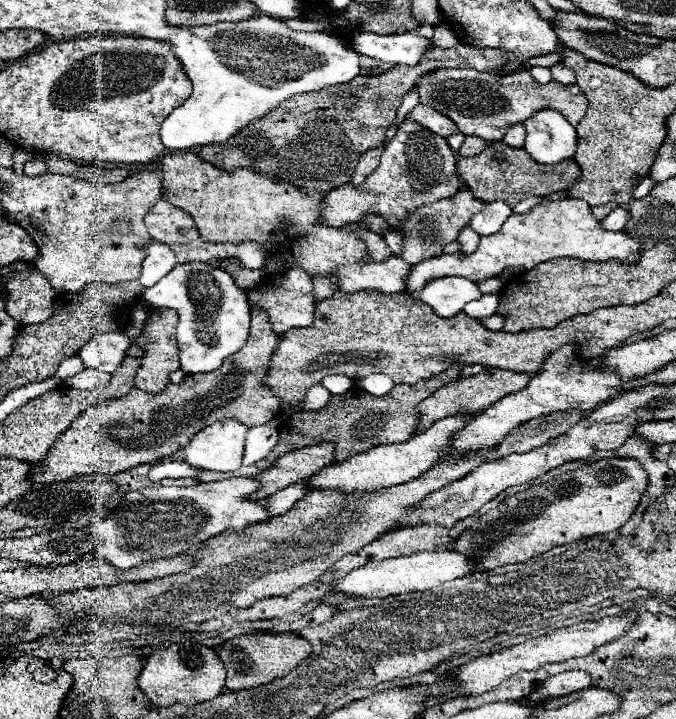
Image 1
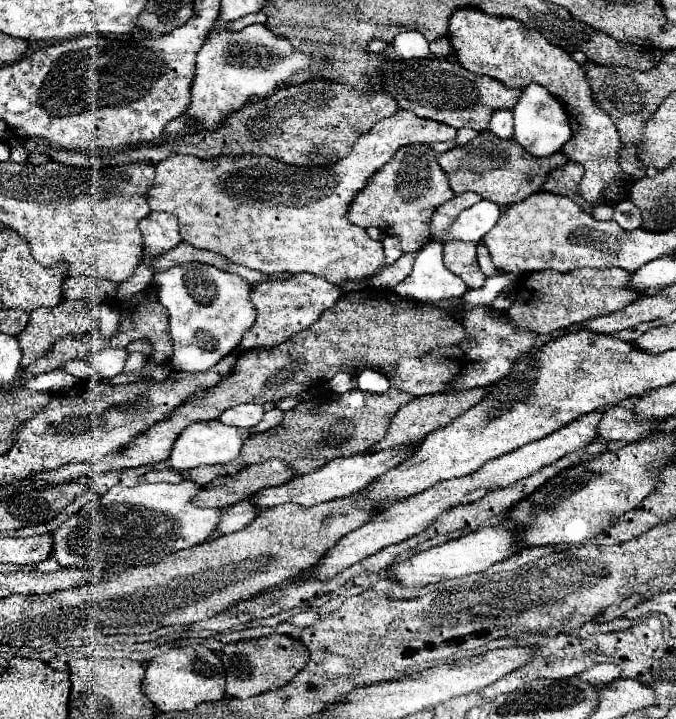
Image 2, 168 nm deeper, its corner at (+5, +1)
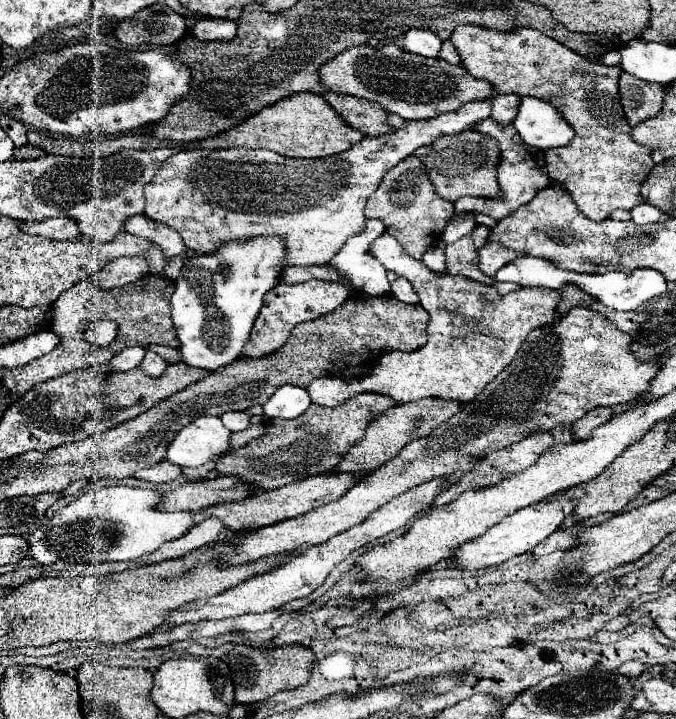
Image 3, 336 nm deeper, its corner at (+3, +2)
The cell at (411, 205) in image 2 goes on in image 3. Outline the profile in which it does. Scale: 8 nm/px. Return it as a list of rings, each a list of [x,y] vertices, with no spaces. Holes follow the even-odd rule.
[[[409,156],[391,168],[365,204],[365,216],[381,220],[385,224],[385,232],[391,234],[403,250],[417,260],[421,260],[435,242],[439,242],[443,226],[453,214],[453,202],[447,202],[435,194],[421,160],[415,156]]]

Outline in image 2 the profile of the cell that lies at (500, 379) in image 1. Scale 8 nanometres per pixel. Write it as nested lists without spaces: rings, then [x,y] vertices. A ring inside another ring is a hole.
[[[477,387],[477,389],[469,389],[469,391],[443,391],[437,395],[423,395],[423,397],[415,397],[413,401],[409,401],[407,405],[403,405],[397,415],[391,419],[389,431],[387,435],[375,443],[375,447],[371,447],[369,451],[379,451],[379,449],[389,449],[395,445],[407,445],[407,443],[419,443],[421,439],[425,439],[425,435],[433,433],[435,429],[441,429],[443,425],[449,425],[453,419],[457,419],[459,415],[463,415],[465,411],[469,411],[469,407],[473,407],[477,401],[481,401],[485,397],[485,387]]]

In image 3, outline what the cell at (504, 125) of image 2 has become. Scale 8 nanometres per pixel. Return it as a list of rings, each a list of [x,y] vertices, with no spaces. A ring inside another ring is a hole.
[[[517,94],[495,96],[495,98],[493,98],[493,112],[491,112],[491,118],[495,118],[495,122],[499,122],[499,124],[503,124],[503,126],[511,124],[513,118],[517,116],[519,100],[521,100],[521,96],[517,96]]]

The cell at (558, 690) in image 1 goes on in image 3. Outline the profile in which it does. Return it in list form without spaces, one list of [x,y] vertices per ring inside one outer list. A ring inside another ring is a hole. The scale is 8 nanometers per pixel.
[[[631,660],[631,662],[621,664],[617,672],[623,674],[623,676],[627,676],[627,678],[637,678],[643,670],[645,670],[645,664],[641,664],[641,662],[637,662],[637,660]]]

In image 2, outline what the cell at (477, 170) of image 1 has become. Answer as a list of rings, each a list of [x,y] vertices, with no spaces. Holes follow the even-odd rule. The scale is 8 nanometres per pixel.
[[[491,131],[479,133],[471,143],[471,147],[455,147],[443,155],[439,155],[439,163],[443,163],[443,171],[449,177],[449,185],[453,191],[465,193],[473,191],[483,195],[483,199],[495,201],[497,205],[511,205],[527,199],[529,195],[543,189],[545,179],[555,171],[557,167],[563,167],[567,163],[565,155],[559,151],[549,157],[533,157],[513,139],[499,139]]]

